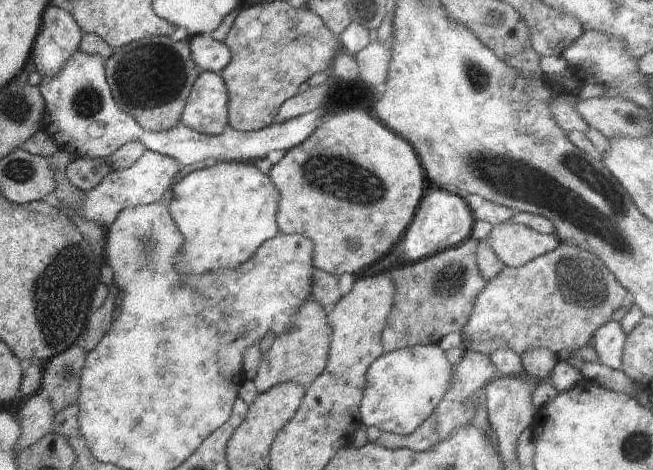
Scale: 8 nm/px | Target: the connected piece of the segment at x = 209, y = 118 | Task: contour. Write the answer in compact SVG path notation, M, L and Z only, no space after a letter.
M202 71L186 101L181 122L208 134L221 133L228 125L228 95L220 73Z

